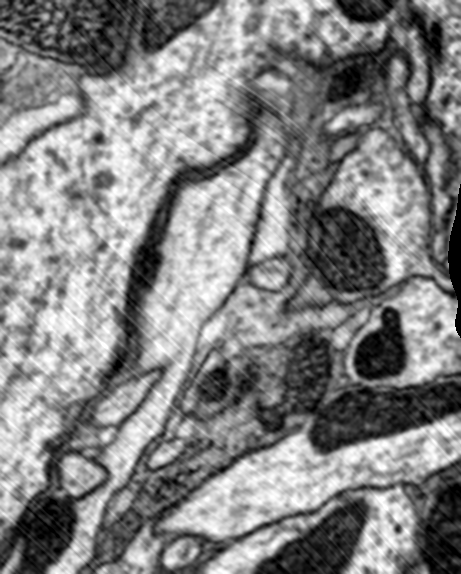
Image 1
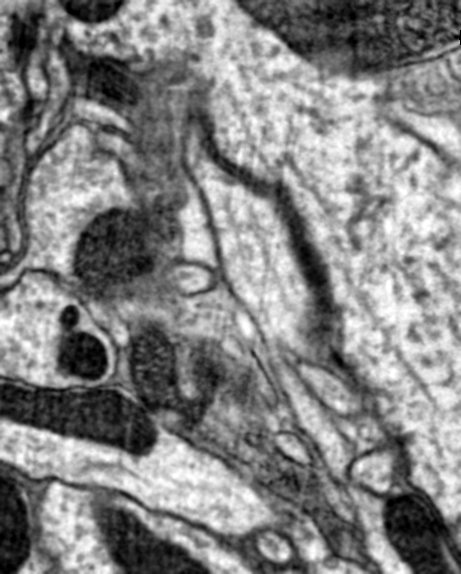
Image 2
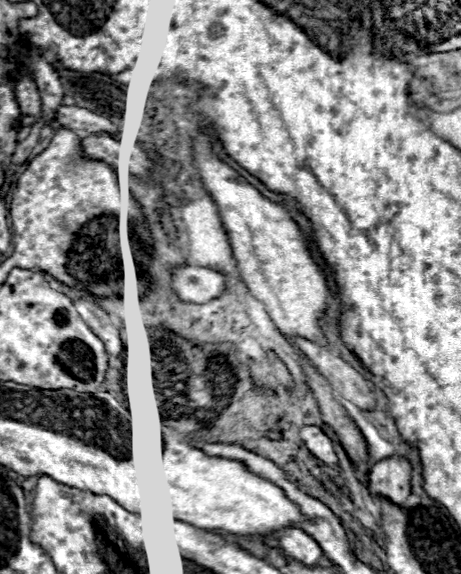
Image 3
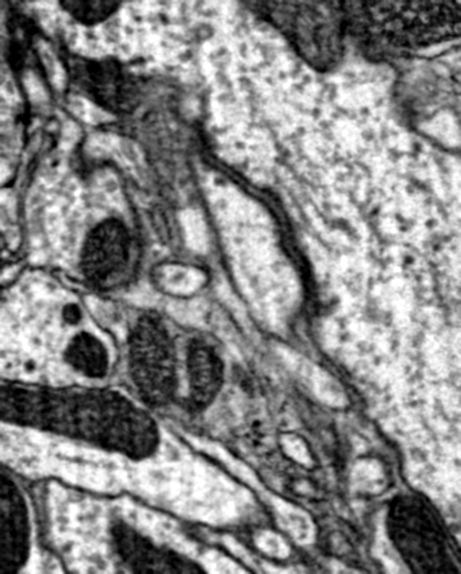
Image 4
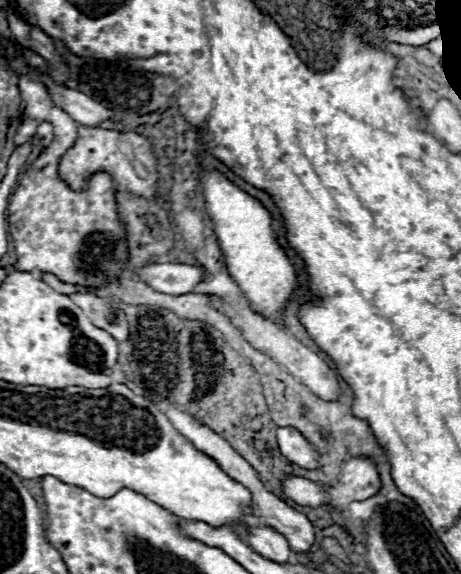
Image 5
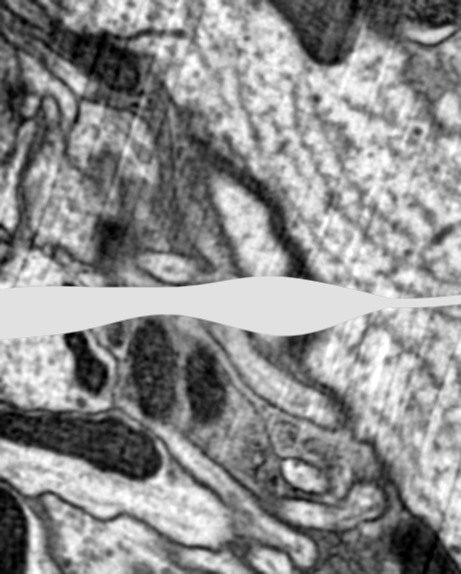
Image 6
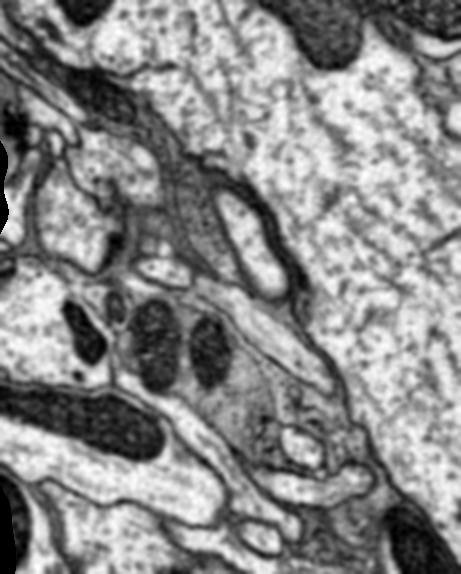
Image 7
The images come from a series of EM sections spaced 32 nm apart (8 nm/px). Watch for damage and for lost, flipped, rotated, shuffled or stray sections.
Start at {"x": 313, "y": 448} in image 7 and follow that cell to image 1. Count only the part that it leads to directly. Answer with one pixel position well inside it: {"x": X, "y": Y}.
{"x": 165, "y": 454}

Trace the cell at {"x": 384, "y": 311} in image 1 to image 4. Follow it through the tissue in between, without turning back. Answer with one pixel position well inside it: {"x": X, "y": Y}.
{"x": 41, "y": 335}

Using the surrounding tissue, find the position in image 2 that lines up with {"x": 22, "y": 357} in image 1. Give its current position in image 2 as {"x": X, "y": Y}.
{"x": 437, "y": 346}

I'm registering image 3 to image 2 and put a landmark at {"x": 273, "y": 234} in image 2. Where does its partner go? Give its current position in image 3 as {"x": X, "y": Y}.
{"x": 291, "y": 240}

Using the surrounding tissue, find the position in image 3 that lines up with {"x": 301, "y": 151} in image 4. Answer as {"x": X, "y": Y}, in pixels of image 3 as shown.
{"x": 320, "y": 156}

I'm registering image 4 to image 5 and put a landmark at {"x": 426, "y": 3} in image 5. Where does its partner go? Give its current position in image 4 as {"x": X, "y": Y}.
{"x": 438, "y": 15}

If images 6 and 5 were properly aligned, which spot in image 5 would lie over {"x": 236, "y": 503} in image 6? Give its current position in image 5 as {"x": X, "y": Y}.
{"x": 235, "y": 476}

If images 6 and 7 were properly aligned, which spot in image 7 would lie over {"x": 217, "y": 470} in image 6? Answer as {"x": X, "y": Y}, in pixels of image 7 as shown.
{"x": 220, "y": 443}

